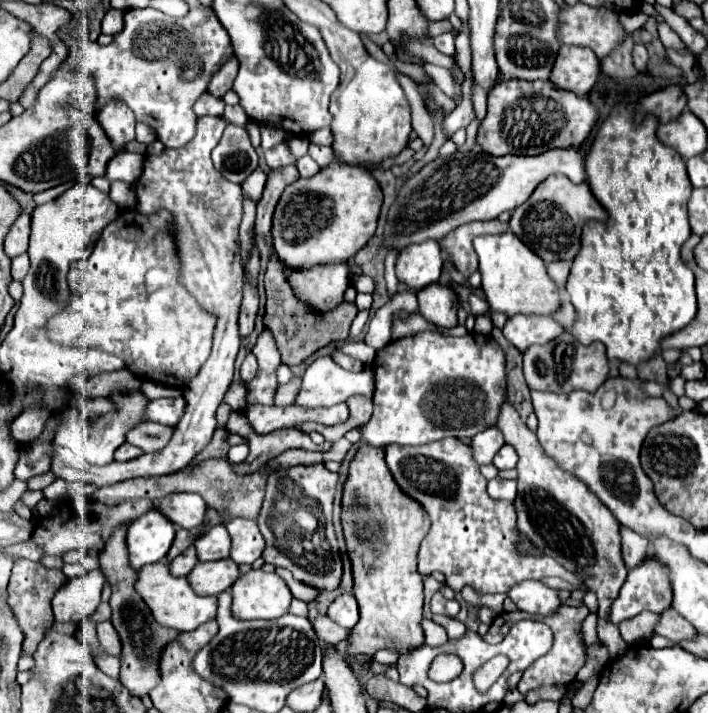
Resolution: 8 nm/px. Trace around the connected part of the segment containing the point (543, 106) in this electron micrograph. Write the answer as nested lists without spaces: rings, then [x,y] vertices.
[[[510,78],[498,82],[488,94],[488,112],[478,126],[476,142],[484,152],[492,156],[522,154],[536,156],[546,152],[546,148],[570,148],[580,146],[592,126],[596,124],[598,110],[588,98],[574,96],[554,84],[546,82],[526,82],[520,78]]]

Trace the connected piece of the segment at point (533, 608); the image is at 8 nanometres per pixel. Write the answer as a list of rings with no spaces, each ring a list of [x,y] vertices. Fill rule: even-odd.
[[[526,580],[522,584],[516,584],[514,588],[510,588],[508,596],[514,600],[518,610],[528,614],[552,616],[562,606],[558,592],[538,580]]]

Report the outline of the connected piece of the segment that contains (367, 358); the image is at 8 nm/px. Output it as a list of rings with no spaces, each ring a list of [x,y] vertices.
[[[351,342],[335,348],[331,356],[336,352],[342,352],[361,360],[366,365],[372,365],[377,351],[364,342]]]

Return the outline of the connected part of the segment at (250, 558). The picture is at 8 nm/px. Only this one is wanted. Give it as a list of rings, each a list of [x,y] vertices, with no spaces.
[[[234,518],[226,524],[226,530],[232,540],[230,558],[240,564],[252,564],[264,552],[264,538],[256,526],[256,520]]]

